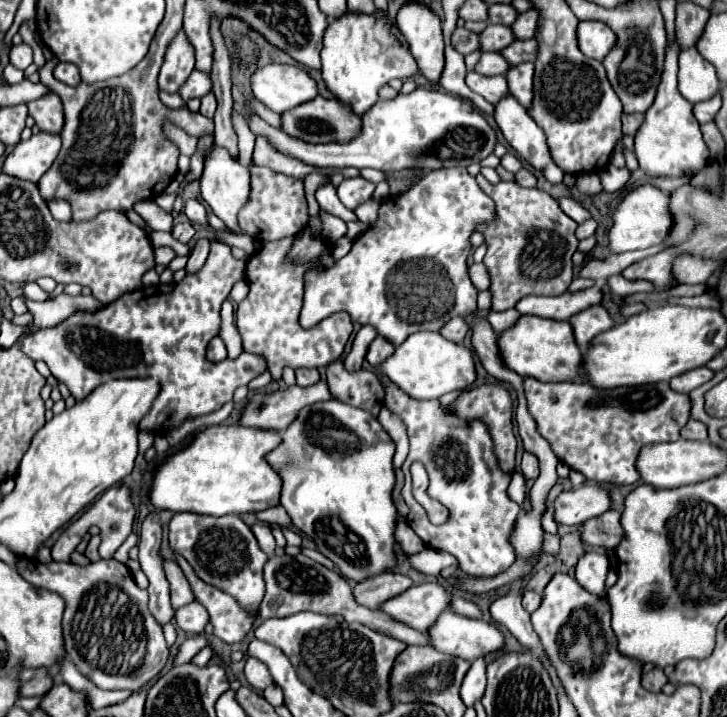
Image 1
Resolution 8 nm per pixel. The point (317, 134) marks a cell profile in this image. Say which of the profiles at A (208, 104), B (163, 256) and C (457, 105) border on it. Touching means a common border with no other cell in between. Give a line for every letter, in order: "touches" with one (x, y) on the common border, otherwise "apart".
A: apart
B: apart
C: touches (322, 142)

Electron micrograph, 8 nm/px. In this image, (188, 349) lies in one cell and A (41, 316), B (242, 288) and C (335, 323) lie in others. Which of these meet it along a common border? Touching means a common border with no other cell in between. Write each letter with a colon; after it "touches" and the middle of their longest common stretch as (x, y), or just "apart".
A: touches (77, 312)
B: touches (232, 287)
C: touches (260, 356)

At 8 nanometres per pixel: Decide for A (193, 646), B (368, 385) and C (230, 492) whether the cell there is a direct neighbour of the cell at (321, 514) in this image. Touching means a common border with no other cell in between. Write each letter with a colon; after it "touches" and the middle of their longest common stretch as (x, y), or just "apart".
A: apart
B: touches (355, 407)
C: touches (274, 468)

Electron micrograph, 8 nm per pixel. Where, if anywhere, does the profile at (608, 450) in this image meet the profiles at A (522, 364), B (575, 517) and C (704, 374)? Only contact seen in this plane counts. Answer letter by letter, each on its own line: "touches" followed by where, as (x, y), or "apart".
A: touches (549, 381)
B: touches (598, 484)
C: touches (676, 390)

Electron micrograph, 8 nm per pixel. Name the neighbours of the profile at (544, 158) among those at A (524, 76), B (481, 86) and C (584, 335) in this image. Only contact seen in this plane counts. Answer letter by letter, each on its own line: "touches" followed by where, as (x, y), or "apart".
A: touches (517, 101)
B: touches (502, 99)
C: apart

